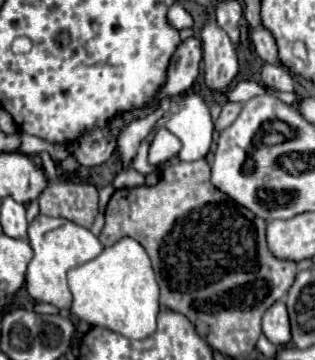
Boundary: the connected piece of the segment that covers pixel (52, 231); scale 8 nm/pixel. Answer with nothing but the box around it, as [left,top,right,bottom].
[26,214,102,310]

